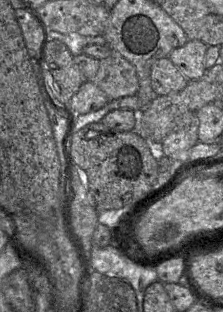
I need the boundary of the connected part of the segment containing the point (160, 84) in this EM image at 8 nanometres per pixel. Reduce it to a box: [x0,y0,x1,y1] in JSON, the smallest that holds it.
[150,57,189,96]

